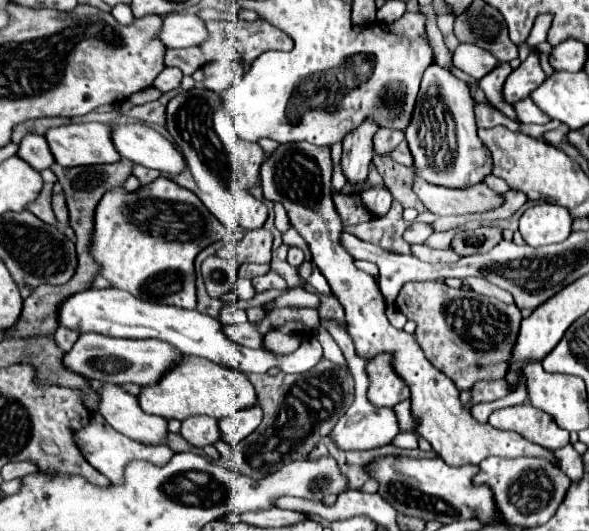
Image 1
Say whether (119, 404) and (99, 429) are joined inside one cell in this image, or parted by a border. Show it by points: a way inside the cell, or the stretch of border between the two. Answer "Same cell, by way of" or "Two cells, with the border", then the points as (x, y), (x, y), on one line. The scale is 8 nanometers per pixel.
Two cells, with the border (98, 411), (117, 432), (128, 436), (131, 440), (136, 440), (146, 445), (167, 445)

